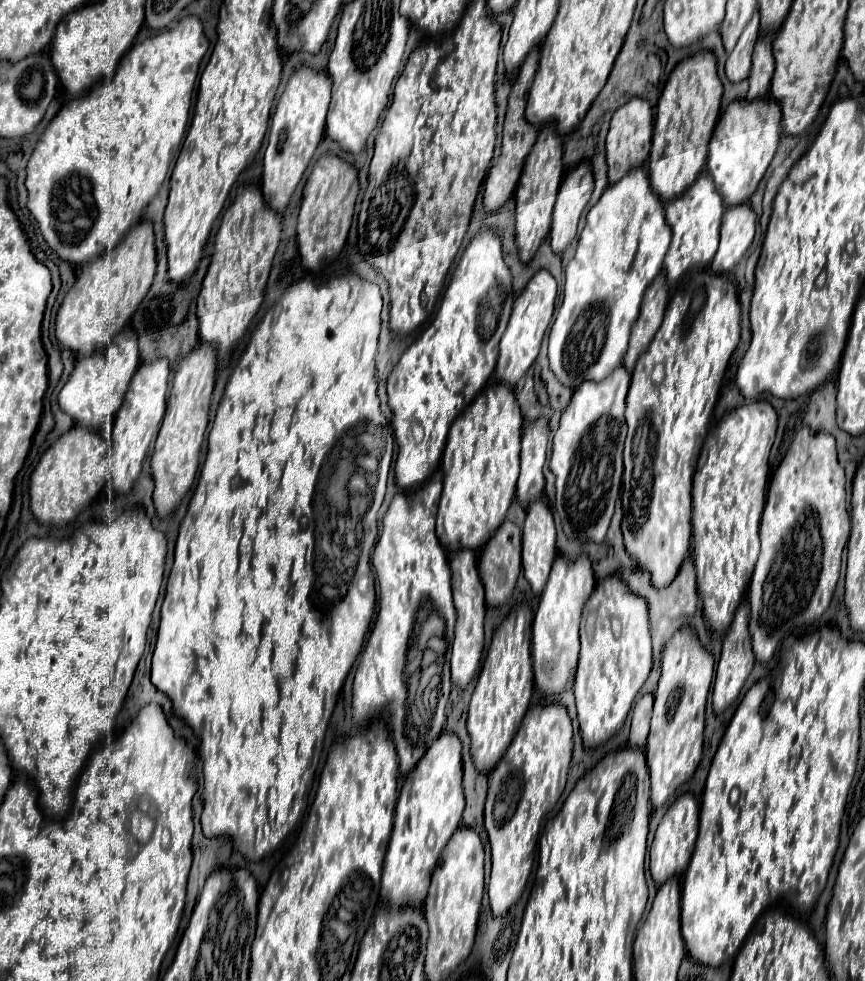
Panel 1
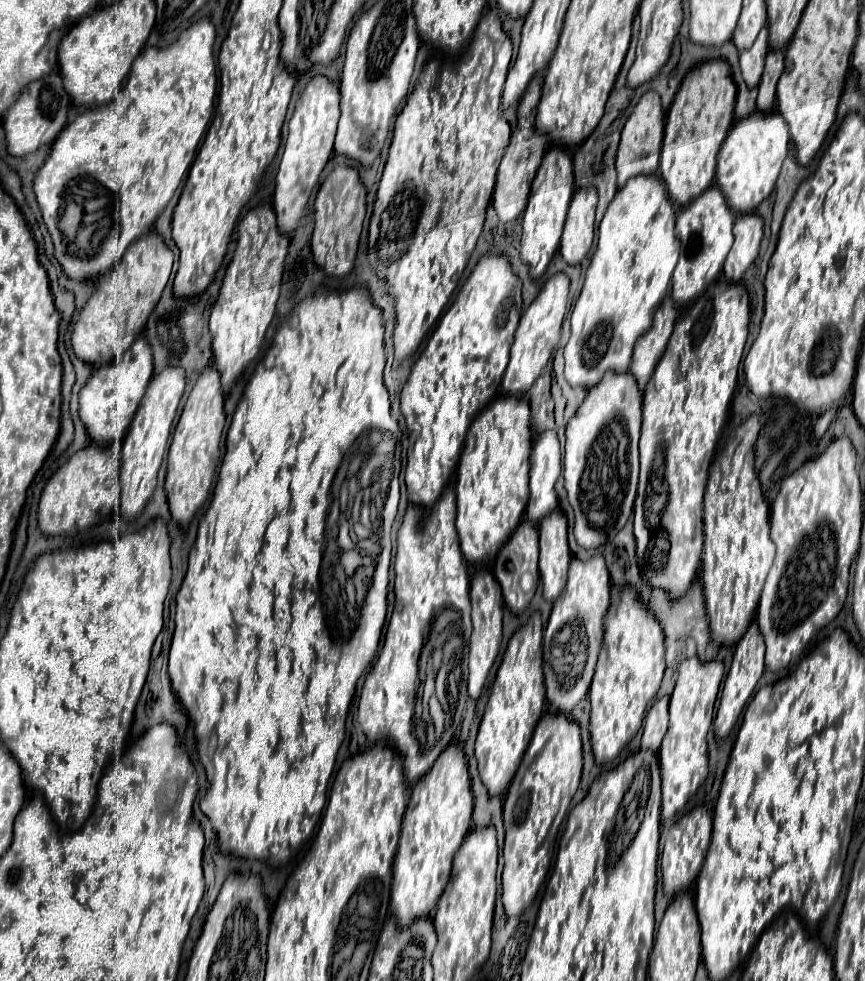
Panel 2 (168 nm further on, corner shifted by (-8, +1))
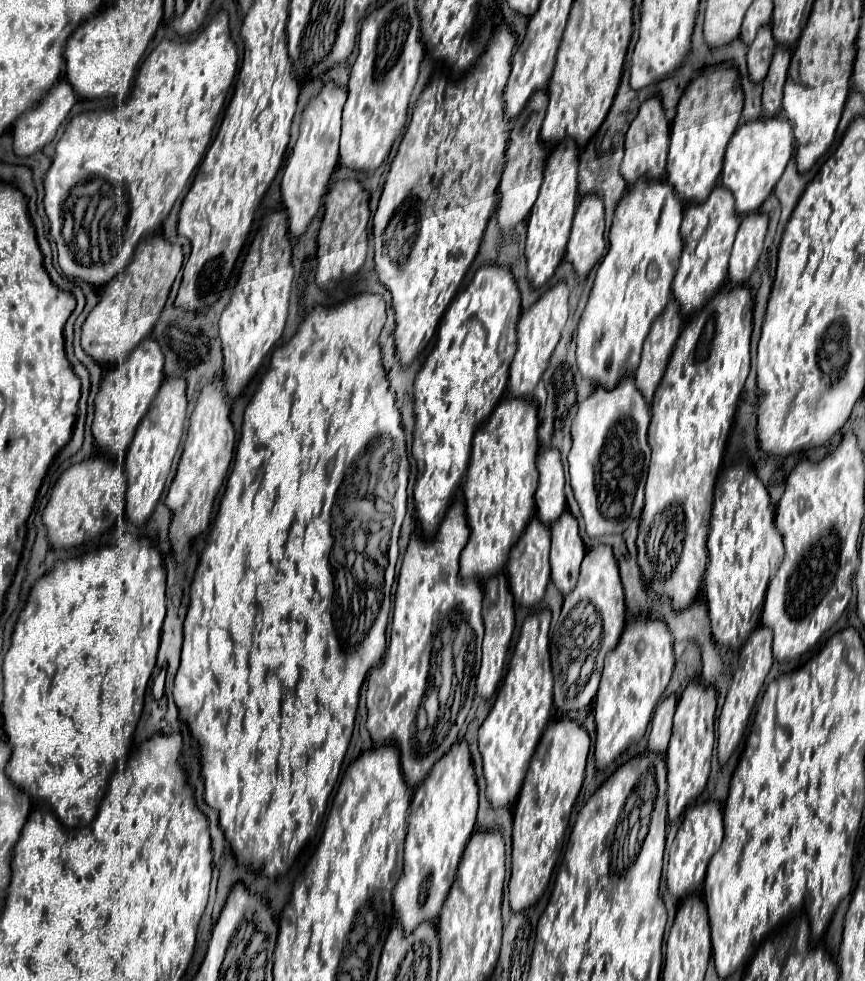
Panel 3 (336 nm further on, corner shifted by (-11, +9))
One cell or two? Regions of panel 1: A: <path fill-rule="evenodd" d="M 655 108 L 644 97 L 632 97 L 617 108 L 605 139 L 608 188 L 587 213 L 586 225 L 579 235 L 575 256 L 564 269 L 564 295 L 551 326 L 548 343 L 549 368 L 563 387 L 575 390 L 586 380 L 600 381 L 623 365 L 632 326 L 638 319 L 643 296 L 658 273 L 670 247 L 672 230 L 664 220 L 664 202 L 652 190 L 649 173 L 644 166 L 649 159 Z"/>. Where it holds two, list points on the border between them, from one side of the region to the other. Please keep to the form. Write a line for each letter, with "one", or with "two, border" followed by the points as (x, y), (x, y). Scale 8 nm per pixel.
A: two, border (643, 167), (630, 169), (618, 181), (609, 185)

